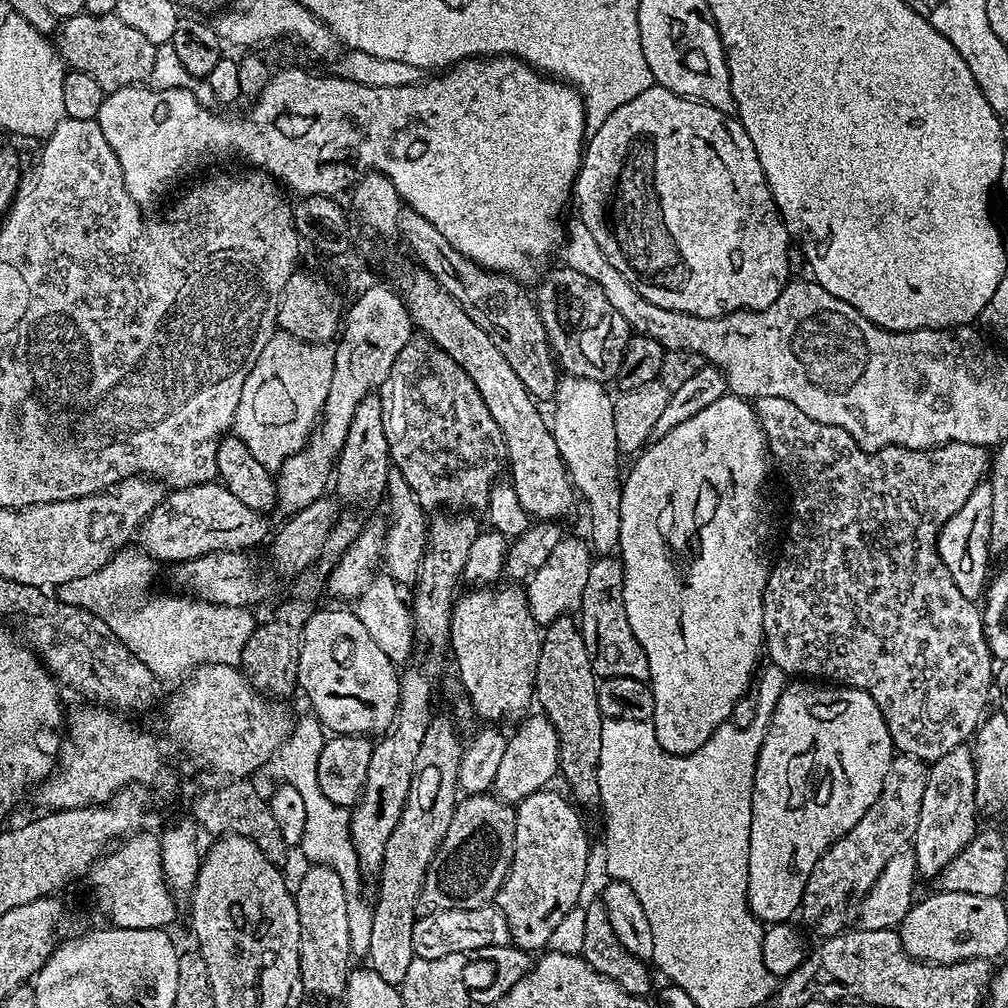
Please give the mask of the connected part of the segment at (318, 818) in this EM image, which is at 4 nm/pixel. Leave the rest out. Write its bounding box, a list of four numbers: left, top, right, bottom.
[277,714,373,958]

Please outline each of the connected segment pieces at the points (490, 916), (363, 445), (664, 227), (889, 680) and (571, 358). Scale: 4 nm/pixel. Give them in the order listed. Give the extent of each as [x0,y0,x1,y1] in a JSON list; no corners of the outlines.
[[412,906,511,958],[334,394,390,504],[575,86,790,320],[754,396,994,762],[534,267,630,381]]

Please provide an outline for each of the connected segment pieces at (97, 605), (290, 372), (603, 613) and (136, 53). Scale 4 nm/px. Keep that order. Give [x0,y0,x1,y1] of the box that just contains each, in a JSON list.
[[87,546,254,681],[234,331,334,470],[578,554,650,679],[58,14,157,94]]

